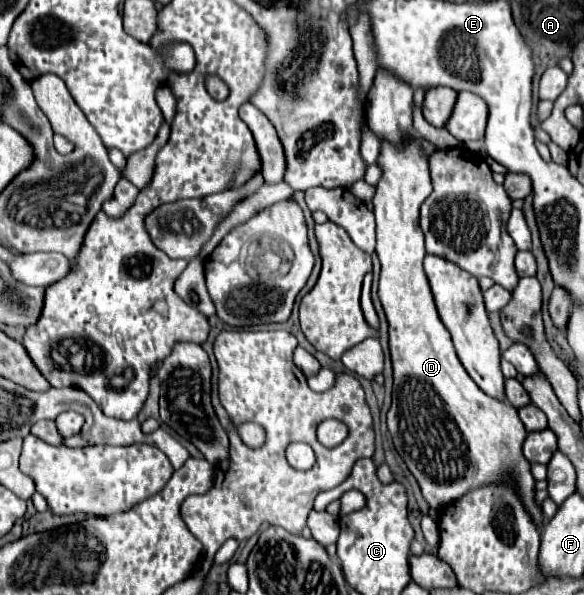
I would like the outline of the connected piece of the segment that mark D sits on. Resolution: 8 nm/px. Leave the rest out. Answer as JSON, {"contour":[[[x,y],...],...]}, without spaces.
{"contour":[[[416,139],[408,141],[404,147],[396,149],[382,141],[382,153],[378,157],[382,167],[382,179],[376,185],[374,195],[374,215],[376,215],[376,253],[382,263],[378,295],[390,325],[390,355],[394,365],[394,393],[388,411],[388,431],[392,435],[394,447],[408,465],[410,473],[416,477],[424,499],[432,509],[442,509],[458,499],[462,499],[470,489],[480,489],[486,485],[510,483],[518,493],[522,505],[526,507],[532,521],[542,525],[542,507],[536,503],[536,481],[532,479],[532,465],[522,455],[522,443],[526,439],[526,429],[518,419],[518,413],[510,403],[488,397],[470,379],[466,369],[456,357],[450,333],[440,323],[434,307],[430,283],[426,283],[426,273],[422,267],[426,247],[424,235],[418,223],[420,207],[432,191],[428,159],[424,157]]]}

